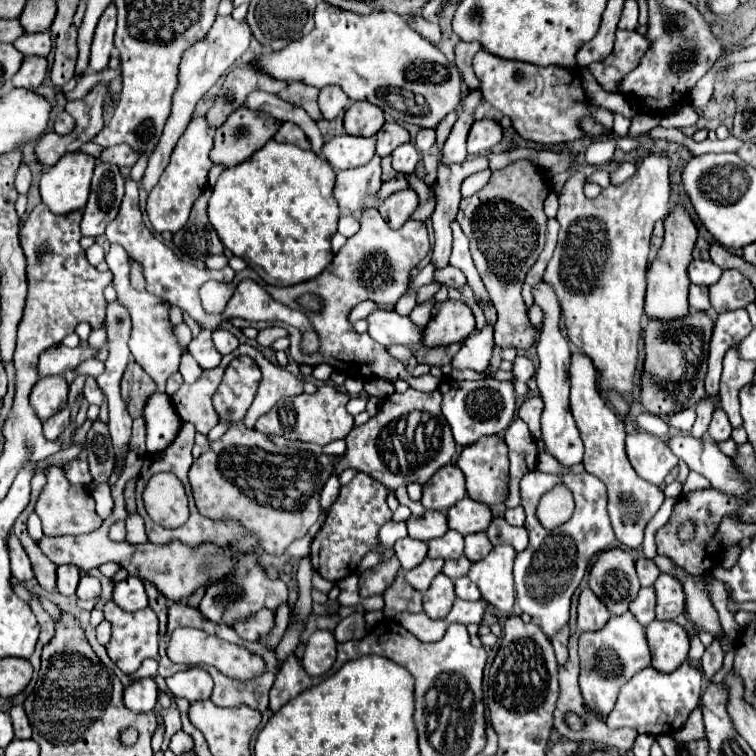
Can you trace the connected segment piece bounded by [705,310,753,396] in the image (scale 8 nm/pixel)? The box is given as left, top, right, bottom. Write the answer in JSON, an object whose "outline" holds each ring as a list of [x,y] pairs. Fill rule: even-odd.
{"outline":[[[745,310],[723,312],[717,316],[707,358],[707,376],[705,376],[707,395],[716,396],[719,393],[723,356],[729,350],[729,346],[741,342],[751,330],[753,326]]]}

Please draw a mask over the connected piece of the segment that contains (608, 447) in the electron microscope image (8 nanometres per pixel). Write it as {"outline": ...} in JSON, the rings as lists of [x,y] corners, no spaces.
{"outline":[[[575,352],[571,356],[569,374],[571,374],[571,412],[585,446],[583,466],[589,474],[597,476],[609,490],[609,518],[617,540],[629,548],[639,548],[643,542],[643,530],[647,522],[655,516],[655,512],[663,504],[663,498],[665,498],[663,490],[639,478],[633,466],[629,464],[625,454],[627,434],[625,434],[623,418],[615,414],[615,410],[611,410],[605,404],[605,400],[599,396],[595,386],[597,376],[595,376],[593,362],[585,354]]]}

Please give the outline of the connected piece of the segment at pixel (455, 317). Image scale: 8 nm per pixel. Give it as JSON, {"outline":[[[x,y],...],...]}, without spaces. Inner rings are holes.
{"outline":[[[459,300],[437,302],[425,328],[425,346],[447,346],[465,340],[475,330],[471,308]]]}

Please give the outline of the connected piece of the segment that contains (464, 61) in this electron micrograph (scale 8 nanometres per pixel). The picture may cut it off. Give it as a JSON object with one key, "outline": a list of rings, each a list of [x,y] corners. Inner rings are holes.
{"outline":[[[459,42],[455,46],[455,64],[461,70],[467,88],[475,88],[479,85],[479,80],[473,74],[473,68],[471,68],[471,60],[473,60],[477,50],[481,50],[481,44],[463,44],[463,42]]]}

